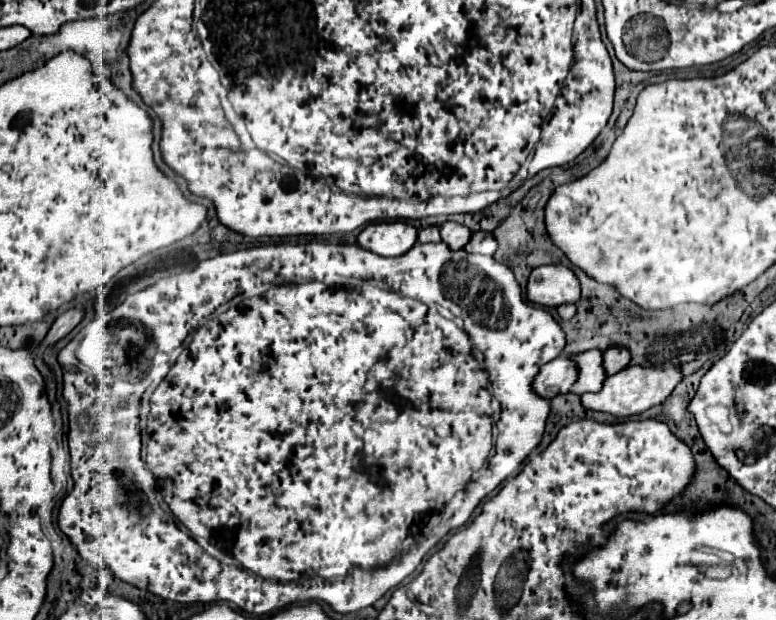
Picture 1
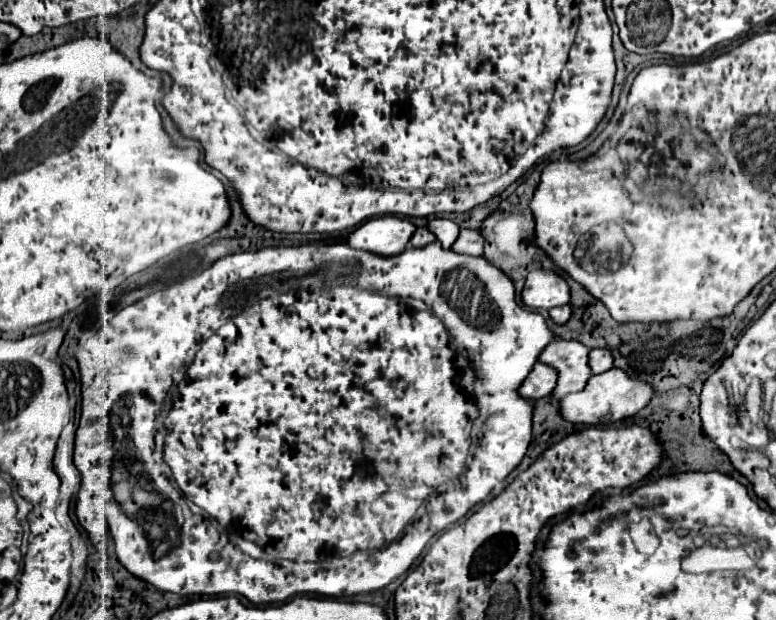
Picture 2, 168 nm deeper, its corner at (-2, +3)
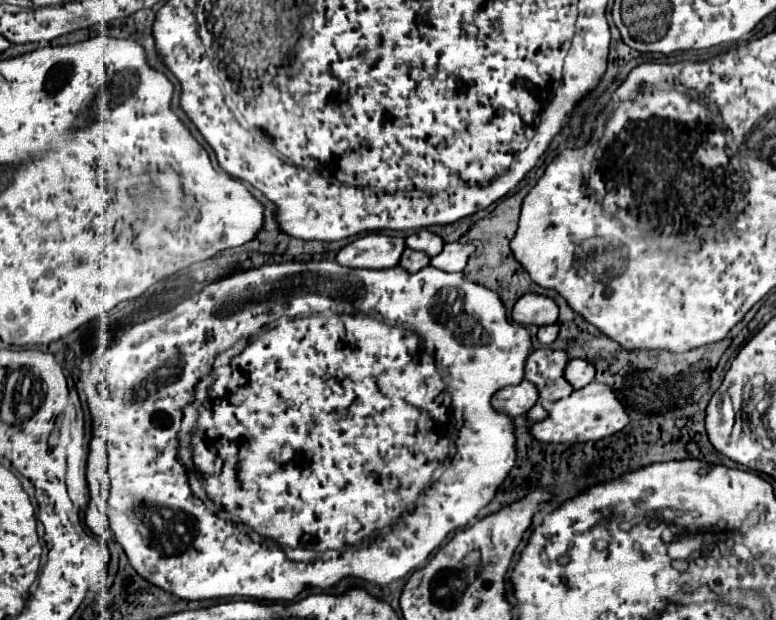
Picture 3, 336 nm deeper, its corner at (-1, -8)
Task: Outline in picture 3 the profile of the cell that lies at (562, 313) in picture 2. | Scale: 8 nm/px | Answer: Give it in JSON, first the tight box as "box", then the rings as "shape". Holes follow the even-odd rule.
{"box":[537,324,559,344],"shape":[[[557,324],[541,326],[541,328],[539,328],[539,332],[537,332],[537,340],[539,340],[541,344],[551,344],[551,342],[557,338],[557,332],[559,332]]]}

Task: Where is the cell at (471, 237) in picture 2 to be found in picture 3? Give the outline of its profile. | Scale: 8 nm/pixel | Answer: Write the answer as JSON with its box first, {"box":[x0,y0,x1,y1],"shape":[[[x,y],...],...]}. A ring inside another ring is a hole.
{"box":[429,242,469,272],"shape":[[[451,242],[451,244],[445,244],[443,250],[431,258],[429,264],[445,272],[461,272],[467,264],[467,256],[469,256],[469,250],[463,244]]]}

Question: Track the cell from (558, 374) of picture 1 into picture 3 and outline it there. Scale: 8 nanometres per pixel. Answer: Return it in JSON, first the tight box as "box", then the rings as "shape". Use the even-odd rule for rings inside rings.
{"box":[493,380,537,418],"shape":[[[523,380],[517,386],[501,388],[501,392],[495,392],[493,396],[493,408],[495,412],[503,412],[509,418],[523,416],[535,402],[537,402],[537,388],[529,380]]]}

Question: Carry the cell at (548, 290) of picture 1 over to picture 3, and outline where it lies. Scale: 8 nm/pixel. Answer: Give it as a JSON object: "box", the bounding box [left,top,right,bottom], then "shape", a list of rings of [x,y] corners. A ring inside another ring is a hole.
{"box":[511,294,559,324],"shape":[[[525,294],[521,296],[511,312],[513,322],[545,322],[553,324],[557,322],[559,308],[551,298],[539,296],[539,294]]]}

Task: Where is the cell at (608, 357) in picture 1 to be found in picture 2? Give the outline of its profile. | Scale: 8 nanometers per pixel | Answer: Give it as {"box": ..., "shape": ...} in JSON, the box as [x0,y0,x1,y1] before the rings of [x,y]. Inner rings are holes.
{"box":[590,349,614,373],"shape":[[[592,349],[590,351],[590,369],[592,373],[604,373],[614,367],[614,357],[610,349]]]}

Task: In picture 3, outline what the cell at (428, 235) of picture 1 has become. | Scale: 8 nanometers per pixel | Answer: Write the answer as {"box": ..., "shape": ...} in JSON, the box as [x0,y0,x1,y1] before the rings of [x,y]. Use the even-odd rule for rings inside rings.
{"box":[399,250,429,272],"shape":[[[405,250],[403,252],[403,256],[401,256],[401,260],[399,260],[399,266],[401,268],[405,268],[407,272],[417,272],[417,270],[421,270],[421,268],[425,268],[429,264],[429,256],[427,254],[423,254],[423,252],[415,252],[415,250]]]}

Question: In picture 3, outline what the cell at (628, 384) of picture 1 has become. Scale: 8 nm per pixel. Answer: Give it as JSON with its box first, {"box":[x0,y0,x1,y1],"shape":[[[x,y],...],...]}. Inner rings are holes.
{"box":[529,382,629,444],"shape":[[[591,382],[581,390],[573,390],[571,396],[547,404],[547,418],[535,422],[529,432],[535,440],[543,444],[561,444],[561,442],[587,442],[587,440],[601,440],[625,428],[629,424],[629,416],[625,414],[621,402],[613,394],[613,390],[605,384]]]}

